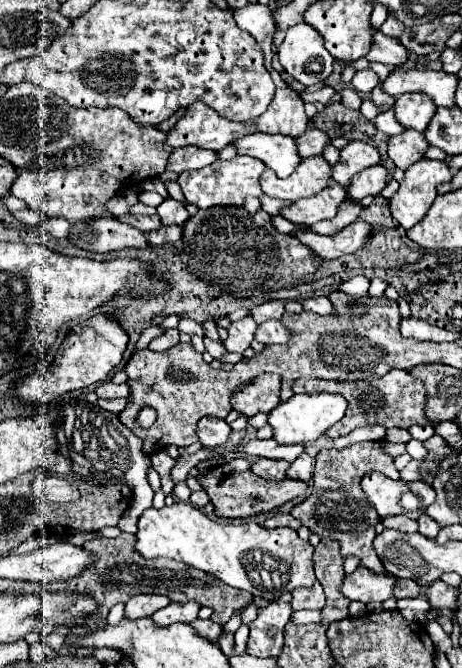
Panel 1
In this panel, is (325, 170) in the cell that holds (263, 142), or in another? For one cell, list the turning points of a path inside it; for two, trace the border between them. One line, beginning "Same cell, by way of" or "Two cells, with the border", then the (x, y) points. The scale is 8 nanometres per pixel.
Two cells, with the border (268, 168), (275, 171), (275, 173), (280, 178), (287, 178), (299, 166), (299, 163), (302, 161), (302, 159)

